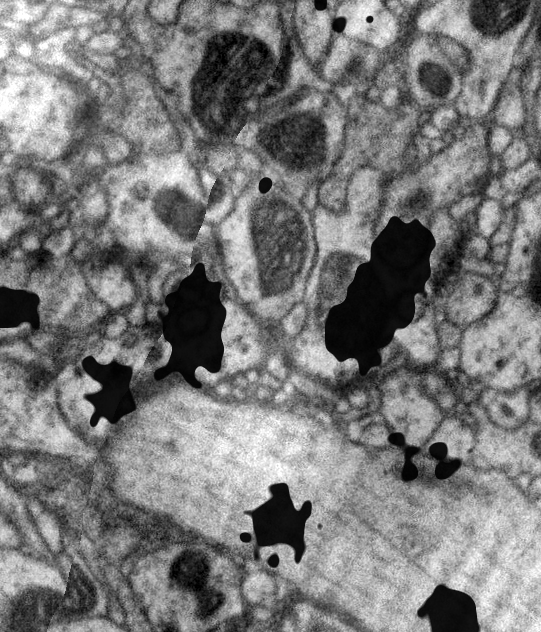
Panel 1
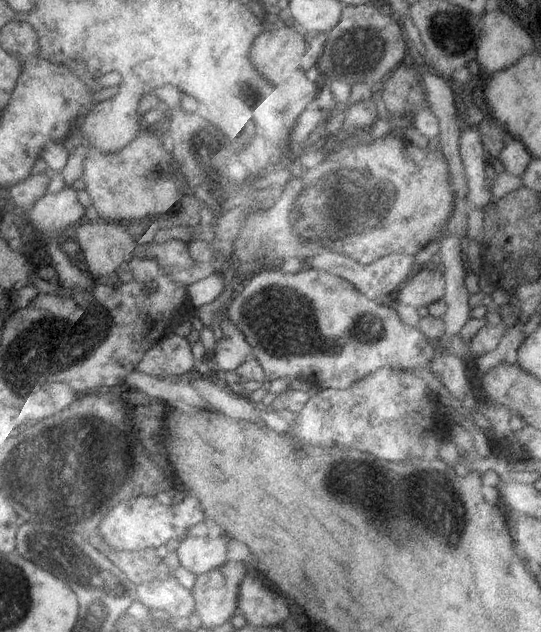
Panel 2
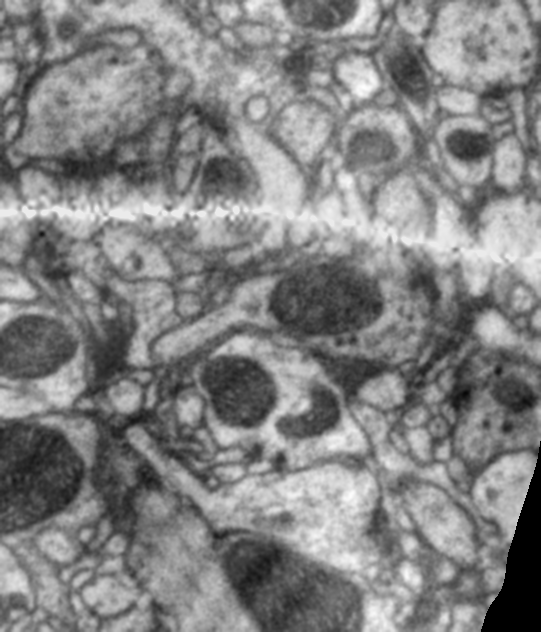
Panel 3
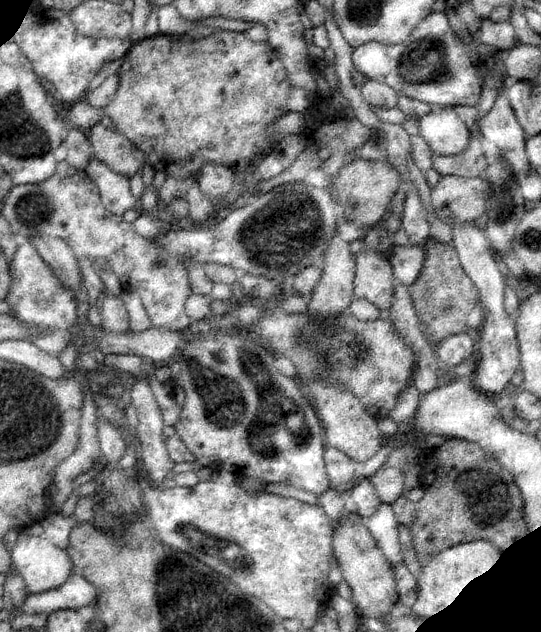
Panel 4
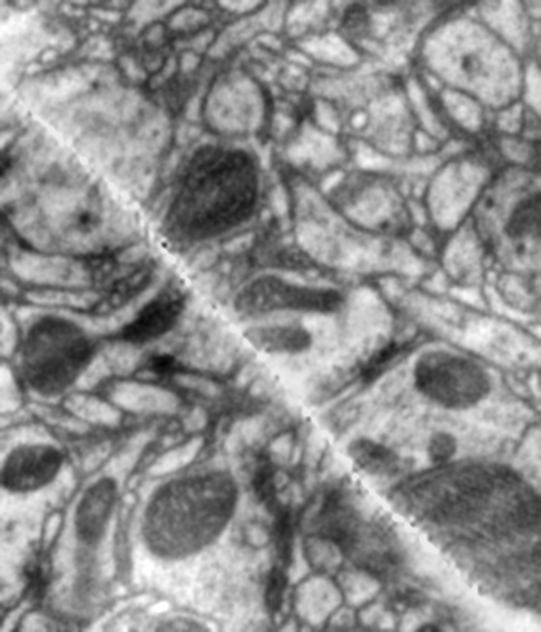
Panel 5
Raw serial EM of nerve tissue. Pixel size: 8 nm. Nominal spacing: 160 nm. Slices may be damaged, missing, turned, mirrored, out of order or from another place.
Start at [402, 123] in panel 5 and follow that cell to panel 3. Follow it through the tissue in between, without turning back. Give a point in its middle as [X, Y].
[402, 213]

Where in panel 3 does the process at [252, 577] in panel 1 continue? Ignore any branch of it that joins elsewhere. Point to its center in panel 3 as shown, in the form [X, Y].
[111, 595]

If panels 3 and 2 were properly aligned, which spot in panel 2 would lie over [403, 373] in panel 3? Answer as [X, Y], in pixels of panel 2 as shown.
[430, 259]

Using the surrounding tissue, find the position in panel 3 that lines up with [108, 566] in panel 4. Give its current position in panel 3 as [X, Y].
[180, 581]

